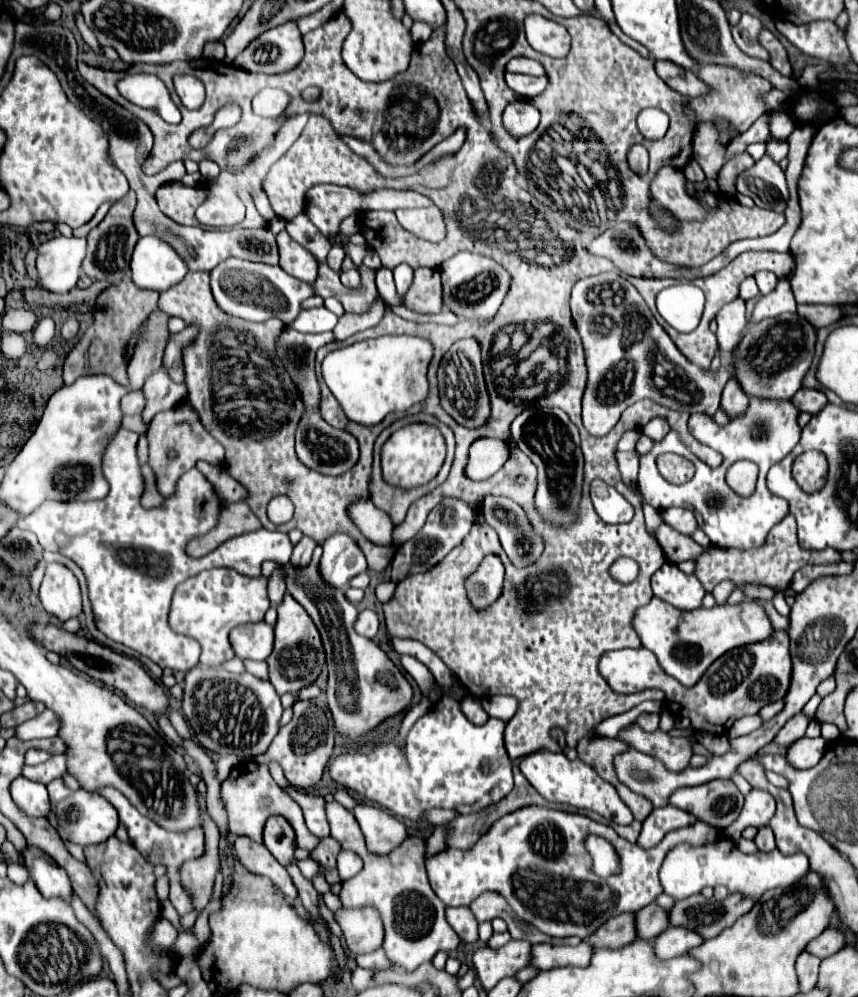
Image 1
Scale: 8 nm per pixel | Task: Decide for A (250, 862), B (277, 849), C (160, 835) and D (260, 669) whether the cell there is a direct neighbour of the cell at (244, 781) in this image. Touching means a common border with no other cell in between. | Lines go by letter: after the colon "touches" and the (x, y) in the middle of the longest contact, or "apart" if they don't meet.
A: touches (248, 837)
B: touches (286, 821)
C: apart
D: apart

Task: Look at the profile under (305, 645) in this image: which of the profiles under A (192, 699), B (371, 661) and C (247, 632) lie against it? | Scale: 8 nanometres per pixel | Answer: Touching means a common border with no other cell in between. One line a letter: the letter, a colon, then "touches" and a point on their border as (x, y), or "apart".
A: touches (274, 687)
B: touches (314, 625)
C: touches (273, 643)

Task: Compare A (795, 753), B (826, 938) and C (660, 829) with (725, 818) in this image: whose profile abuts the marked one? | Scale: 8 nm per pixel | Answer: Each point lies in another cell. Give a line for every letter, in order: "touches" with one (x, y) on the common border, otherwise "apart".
A: apart
B: apart
C: touches (684, 809)

